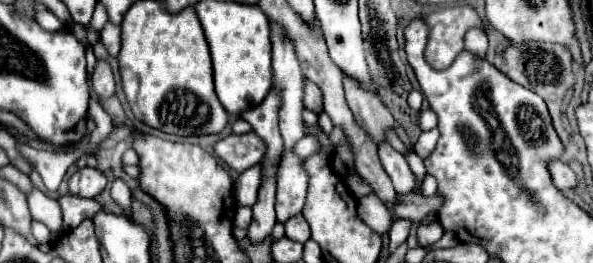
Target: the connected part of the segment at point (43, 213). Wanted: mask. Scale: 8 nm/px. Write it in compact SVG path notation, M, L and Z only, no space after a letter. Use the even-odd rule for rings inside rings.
M34 188L32 194L28 196L28 206L34 220L46 224L52 232L62 230L62 210L54 198L48 198L40 190Z

